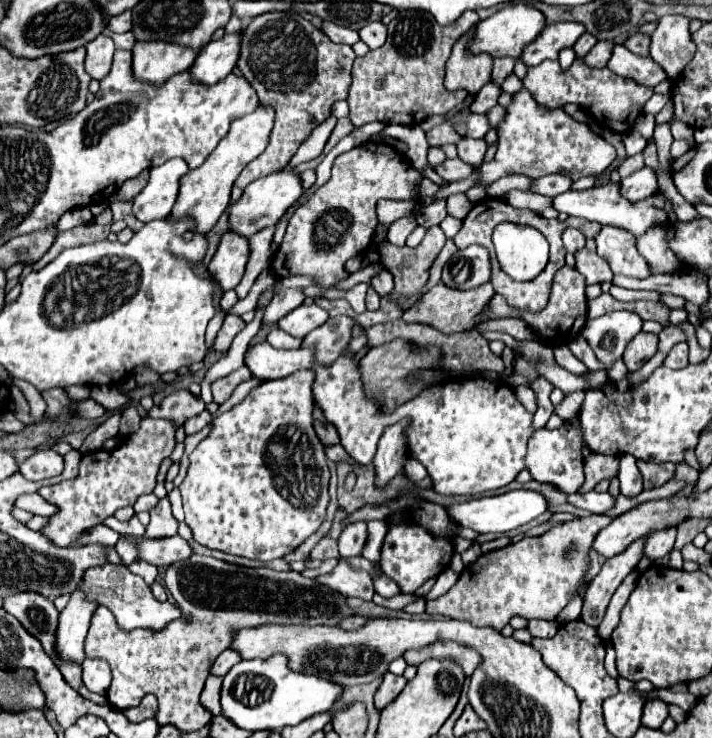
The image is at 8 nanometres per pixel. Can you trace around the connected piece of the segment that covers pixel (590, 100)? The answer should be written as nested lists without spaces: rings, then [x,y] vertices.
[[[580,57],[574,61],[574,65],[568,71],[562,71],[558,61],[544,61],[540,65],[528,67],[528,73],[522,83],[524,83],[524,89],[528,89],[530,95],[540,105],[554,109],[554,107],[562,107],[566,103],[576,103],[586,113],[594,115],[602,127],[614,129],[618,133],[626,133],[634,127],[634,121],[642,113],[644,103],[654,93],[652,87],[644,87],[644,85],[636,83],[634,79],[618,77],[618,75],[610,73],[610,69],[606,69],[606,67],[604,69],[586,67]]]

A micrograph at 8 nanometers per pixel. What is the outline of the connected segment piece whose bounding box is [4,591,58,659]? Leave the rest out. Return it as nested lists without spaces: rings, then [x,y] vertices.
[[[22,591],[12,597],[4,597],[4,609],[14,615],[26,631],[40,639],[46,653],[54,659],[54,631],[58,623],[58,609],[54,603],[36,591]]]

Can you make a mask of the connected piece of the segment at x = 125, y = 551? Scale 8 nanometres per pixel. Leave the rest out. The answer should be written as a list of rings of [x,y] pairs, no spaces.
[[[124,539],[116,543],[116,551],[118,551],[120,559],[122,559],[126,565],[130,565],[134,559],[138,559],[138,551],[134,551],[134,545],[132,545],[132,543],[126,543]]]

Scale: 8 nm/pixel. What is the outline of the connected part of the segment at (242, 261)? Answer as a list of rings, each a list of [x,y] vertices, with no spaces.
[[[224,233],[220,237],[218,249],[208,263],[208,271],[216,277],[224,291],[234,289],[242,275],[248,261],[248,239],[236,233]]]

